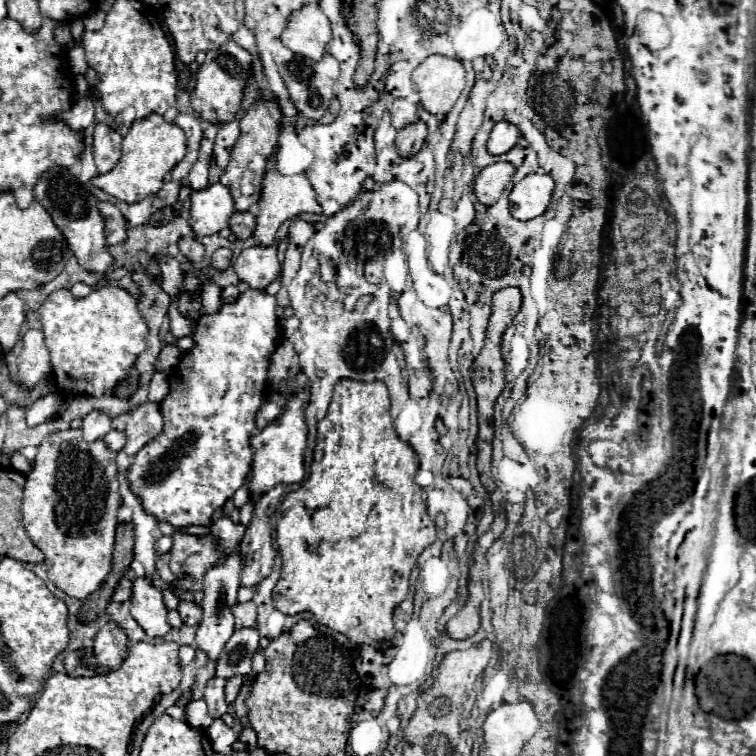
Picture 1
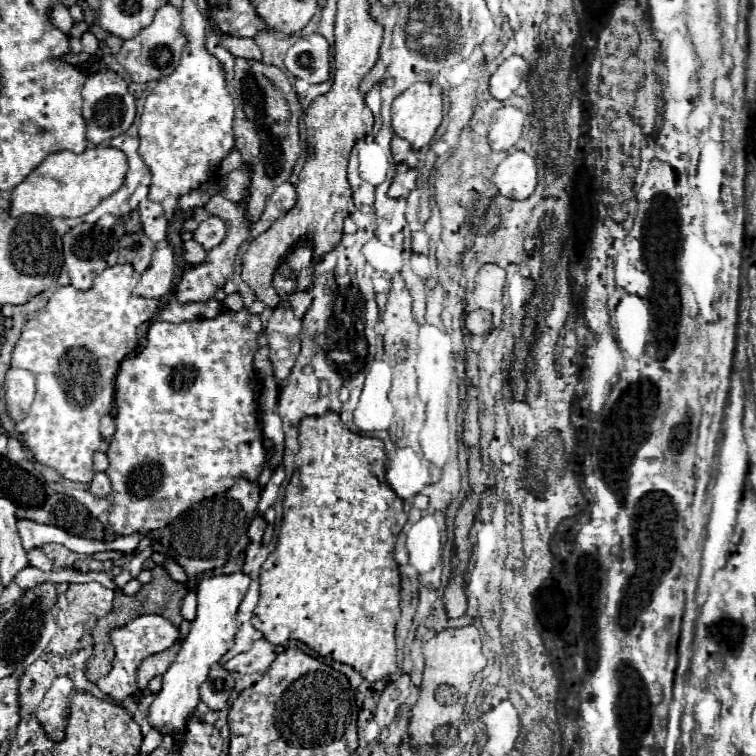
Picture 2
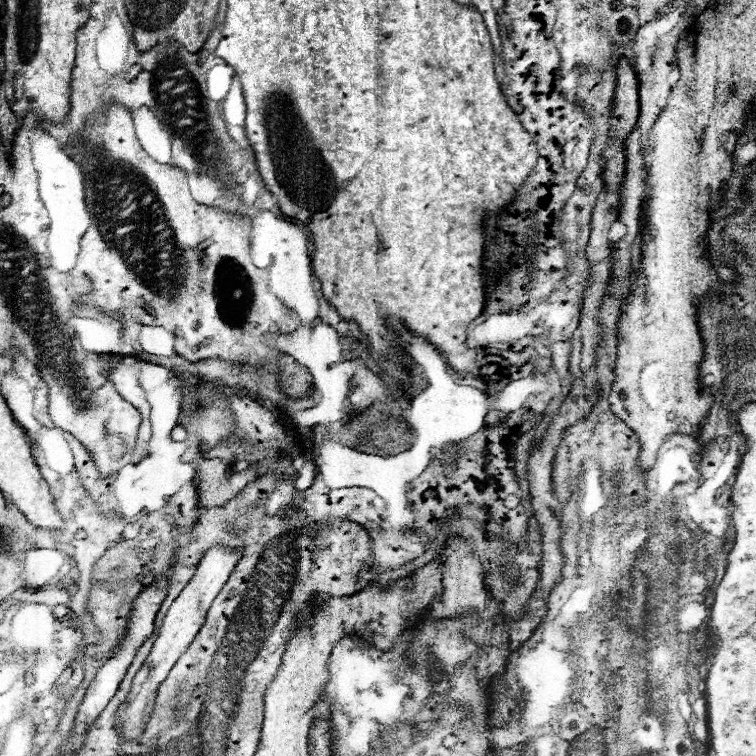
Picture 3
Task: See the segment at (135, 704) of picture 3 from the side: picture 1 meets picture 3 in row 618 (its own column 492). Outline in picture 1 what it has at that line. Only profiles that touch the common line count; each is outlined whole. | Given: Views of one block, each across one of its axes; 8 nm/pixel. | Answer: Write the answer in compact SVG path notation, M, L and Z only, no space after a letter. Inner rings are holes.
M496 162L492 166L482 168L480 174L476 176L476 184L474 184L476 198L484 206L496 204L506 188L506 184L512 180L514 172L516 172L516 168L510 162Z

